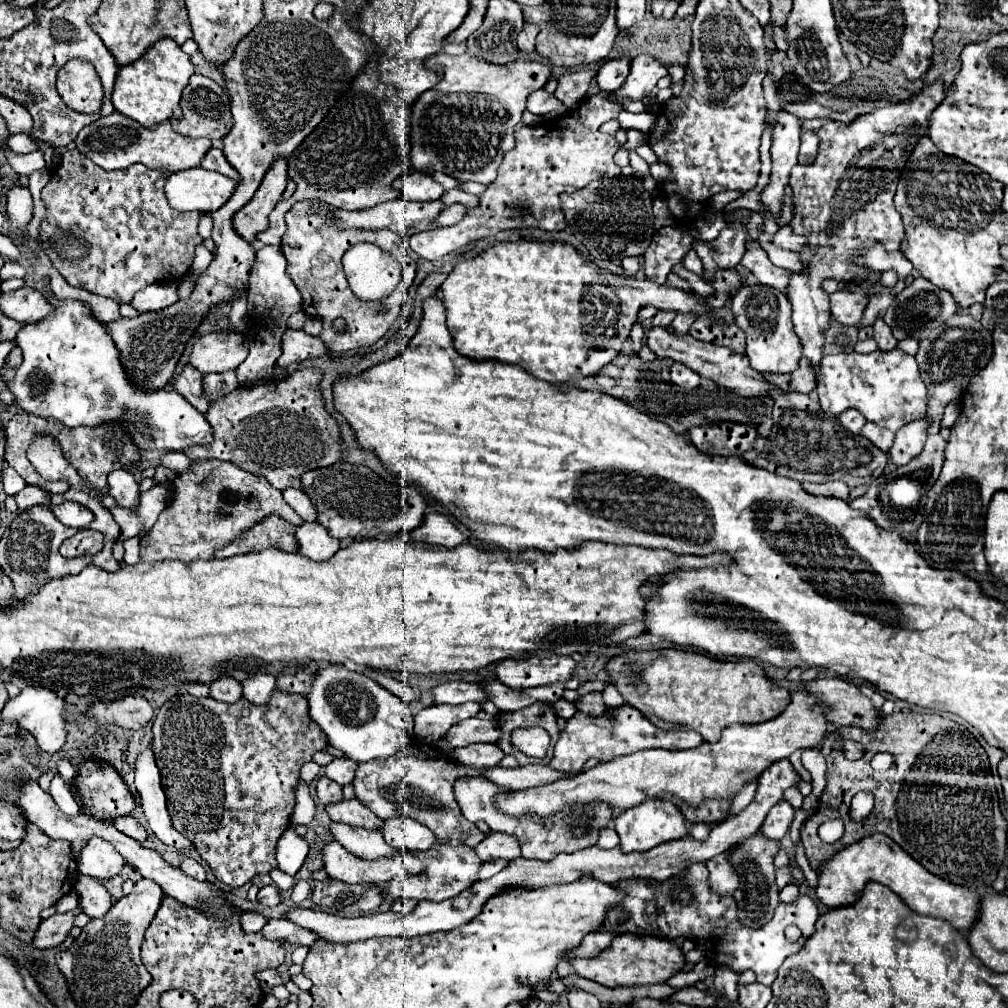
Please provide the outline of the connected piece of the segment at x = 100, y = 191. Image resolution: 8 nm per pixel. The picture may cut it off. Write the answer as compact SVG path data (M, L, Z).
M69 149L61 155L59 165L51 171L49 183L41 191L41 197L47 205L47 217L41 223L41 235L47 237L57 229L67 229L75 235L81 235L81 239L89 243L91 251L81 263L77 263L77 267L59 261L53 263L53 267L57 267L57 271L67 279L69 285L111 297L117 303L131 303L133 295L147 285L189 273L195 257L195 247L203 243L197 233L199 213L173 211L165 197L165 179L167 173L149 169L145 165L133 165L125 171L105 171L85 159L77 149Z

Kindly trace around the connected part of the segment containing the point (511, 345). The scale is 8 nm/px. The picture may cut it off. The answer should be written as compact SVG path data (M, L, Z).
M521 239L521 241L515 241L515 243L497 243L495 247L487 249L485 253L481 253L479 257L471 259L471 261L461 261L457 263L457 267L449 273L449 277L445 279L445 283L441 285L441 299L443 299L443 305L447 309L447 325L449 325L449 331L453 335L453 343L455 343L455 349L473 359L473 361L501 361L501 363L513 363L513 365L519 365L523 367L527 373L531 373L533 377L537 379L543 379L543 381L549 381L553 385L561 385L565 381L579 381L579 379L585 379L585 377L591 377L595 373L599 373L605 365L609 365L621 351L621 345L623 341L629 337L631 333L631 325L637 321L637 313L641 307L645 305L653 305L661 311L673 311L673 313L685 313L685 315L693 315L695 319L699 317L705 317L705 315L713 315L713 309L709 309L705 297L693 293L693 291L683 291L683 289L677 289L677 287L669 287L669 285L657 285L653 283L651 279L623 279L621 285L605 285L601 283L601 273L599 269L589 263L587 259L583 259L571 245L567 243L549 243L549 241L531 241L531 239Z

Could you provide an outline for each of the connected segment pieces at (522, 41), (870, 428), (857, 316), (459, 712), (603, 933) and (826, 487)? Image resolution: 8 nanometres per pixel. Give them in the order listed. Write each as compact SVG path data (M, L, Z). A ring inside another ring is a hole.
M525 25L523 31L519 33L517 37L517 47L521 53L533 53L535 51L535 37L539 33L539 27L537 25Z
M865 423L865 427L861 429L861 435L867 437L875 447L879 447L885 453L891 449L891 443L893 443L893 437L895 437L893 431L885 431L885 429L881 429L873 423Z
M859 283L849 287L863 287L857 291L839 291L831 295L831 315L839 325L857 325L861 321L863 309L869 303L865 297L871 289L871 283Z
M463 703L463 705L431 705L421 709L415 715L415 735L417 739L439 739L449 727L453 727L459 719L475 717L481 711L479 703Z
M693 863L693 867L687 867L683 875L667 879L665 885L663 885L663 881L627 879L627 881L619 881L617 887L621 887L627 893L627 897L619 905L615 905L607 911L607 919L605 919L601 931L589 933L585 937L583 945L571 953L571 957L593 957L593 955L597 955L597 951L603 951L605 947L609 947L615 935L627 933L627 931L637 933L637 935L645 933L645 935L663 937L663 939L677 939L683 933L685 937L693 939L695 945L703 945L705 957L709 961L713 961L717 967L727 965L735 973L753 969L753 973L757 975L757 983L771 985L777 977L777 969L781 967L781 963L789 955L797 953L803 947L805 939L809 935L813 935L815 921L819 917L815 901L807 895L799 895L793 903L779 903L775 909L775 917L761 929L745 927L743 923L737 923L735 899L721 897L711 891L705 863ZM683 881L687 883L685 889L689 889L693 893L693 897L687 903L681 903L675 897L675 889L683 887ZM789 925L797 925L801 929L801 939L795 943L789 943L783 935L785 927L789 927Z
M831 481L831 483L801 483L805 487L805 491L809 491L811 495L825 495L825 497L837 497L837 499L845 499L849 501L849 487L843 481Z

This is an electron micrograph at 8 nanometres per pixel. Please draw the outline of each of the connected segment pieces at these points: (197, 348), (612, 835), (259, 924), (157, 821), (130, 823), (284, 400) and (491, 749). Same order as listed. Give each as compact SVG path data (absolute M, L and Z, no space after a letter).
M207 333L191 349L189 363L201 373L237 369L247 359L247 339L241 333Z
M611 827L601 829L597 847L601 847L601 849L613 849L613 847L617 847L617 845L619 845L619 835L617 835L617 831L611 829Z
M252 909L241 916L241 926L246 933L261 931L265 923L267 923L267 919L263 916L261 910Z
M145 749L135 763L135 787L141 795L141 805L145 811L145 817L149 821L151 831L169 847L177 851L189 849L193 843L185 839L171 823L171 817L167 813L167 801L161 787L161 775L155 765L155 757L151 749Z
M125 815L125 817L121 817L121 819L113 819L113 825L115 825L119 831L123 831L125 835L129 835L129 837L141 841L141 843L143 843L145 837L147 837L145 827L143 827L137 819L133 819L131 815Z
M299 369L287 375L285 379L273 379L259 383L257 387L239 387L233 393L225 395L223 399L209 405L209 411L205 413L205 419L213 427L213 443L209 445L197 445L187 447L185 455L189 459L221 459L231 461L237 467L265 477L273 487L285 489L285 487L301 487L301 475L311 469L329 467L331 463L337 463L341 459L341 445L339 445L339 427L335 419L325 411L323 397L319 391L319 369Z
M473 743L461 749L455 749L455 759L463 765L471 767L491 767L499 765L503 759L503 751L495 743Z

